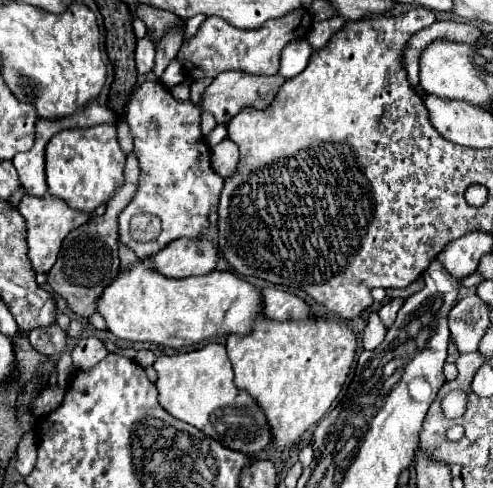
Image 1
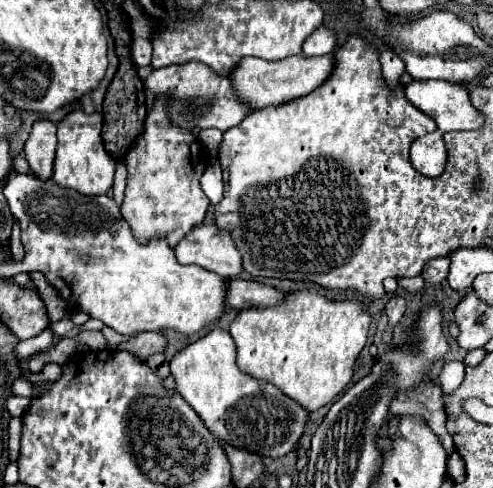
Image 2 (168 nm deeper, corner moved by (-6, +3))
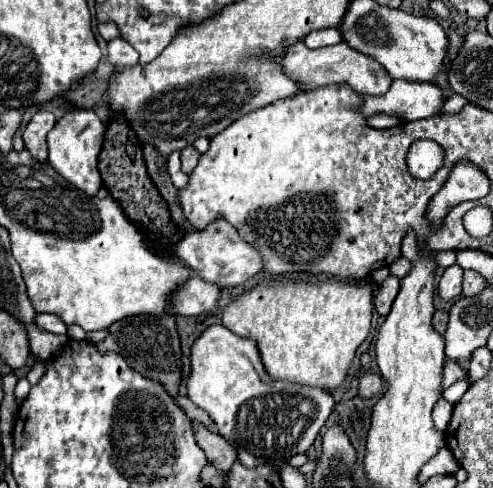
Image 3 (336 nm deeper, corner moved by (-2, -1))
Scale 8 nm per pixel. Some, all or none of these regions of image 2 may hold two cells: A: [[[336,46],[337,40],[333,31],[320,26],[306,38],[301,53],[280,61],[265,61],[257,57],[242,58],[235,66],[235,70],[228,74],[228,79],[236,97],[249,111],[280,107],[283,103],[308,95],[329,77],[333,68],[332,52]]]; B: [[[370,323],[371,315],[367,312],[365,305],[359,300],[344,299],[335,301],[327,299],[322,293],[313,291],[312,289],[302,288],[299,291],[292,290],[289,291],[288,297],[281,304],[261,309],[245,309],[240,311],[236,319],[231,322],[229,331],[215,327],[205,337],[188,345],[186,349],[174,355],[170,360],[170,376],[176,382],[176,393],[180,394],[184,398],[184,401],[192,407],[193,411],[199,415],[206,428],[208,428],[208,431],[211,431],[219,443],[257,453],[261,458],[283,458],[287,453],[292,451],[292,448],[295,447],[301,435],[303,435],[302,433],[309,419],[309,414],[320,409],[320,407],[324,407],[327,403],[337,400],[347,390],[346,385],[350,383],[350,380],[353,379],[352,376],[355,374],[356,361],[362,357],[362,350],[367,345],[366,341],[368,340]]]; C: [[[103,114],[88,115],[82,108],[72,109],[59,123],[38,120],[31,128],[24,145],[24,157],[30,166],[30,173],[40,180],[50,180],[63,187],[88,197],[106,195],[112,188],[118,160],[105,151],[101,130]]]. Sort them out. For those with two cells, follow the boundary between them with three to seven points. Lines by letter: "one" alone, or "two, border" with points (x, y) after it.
A: two, border (301, 53), (306, 56), (319, 56), (328, 52), (331, 53)
B: two, border (229, 331), (235, 345), (235, 363), (254, 378), (273, 384), (309, 413)
C: two, border (57, 124), (57, 142), (52, 168), (53, 177)

